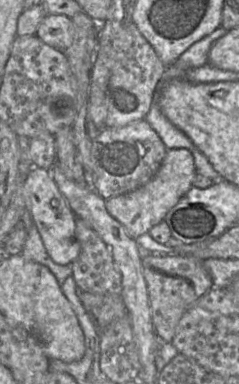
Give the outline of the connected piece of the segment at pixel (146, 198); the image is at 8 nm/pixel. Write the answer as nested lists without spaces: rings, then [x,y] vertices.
[[[183,148],[170,149],[149,182],[131,192],[107,199],[106,209],[125,228],[129,236],[136,239],[165,219],[169,210],[193,187],[195,176],[192,153]]]

